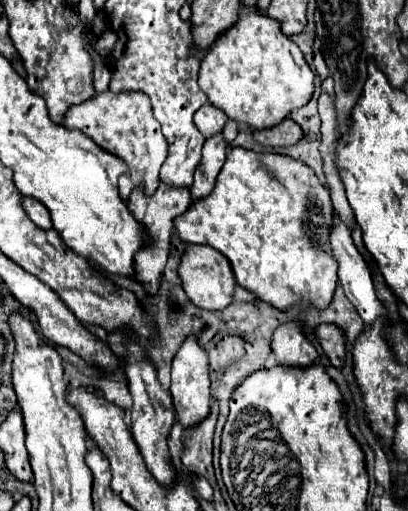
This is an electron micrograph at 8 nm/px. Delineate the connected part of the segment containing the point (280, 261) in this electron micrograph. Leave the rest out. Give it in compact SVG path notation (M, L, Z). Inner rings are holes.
M232 148L228 150L226 164L216 180L214 190L206 198L192 202L190 208L174 220L174 224L184 242L208 244L220 250L230 260L236 282L250 290L256 298L266 300L272 308L290 310L300 306L324 310L332 302L338 268L328 242L332 216L334 208L330 194L306 164L288 156L256 154L244 148Z

